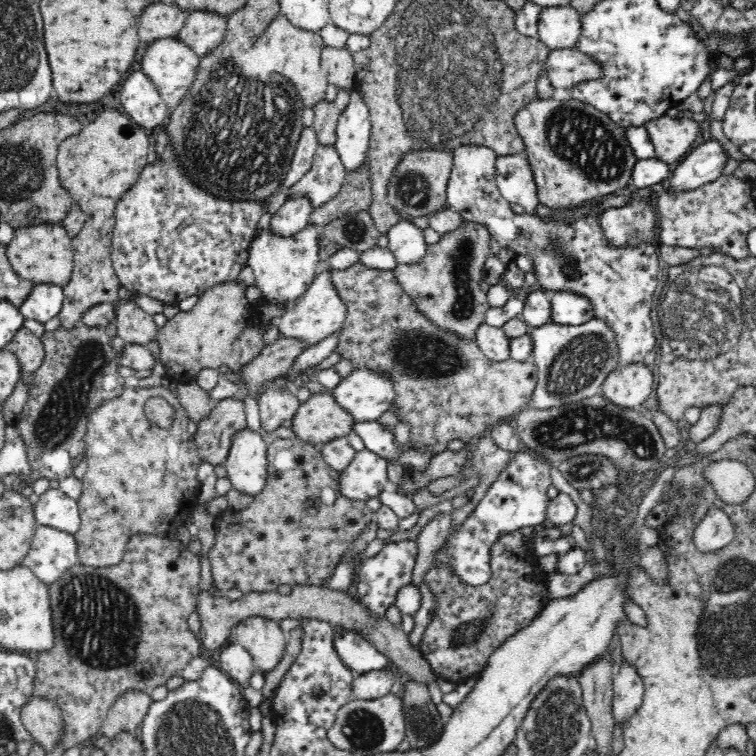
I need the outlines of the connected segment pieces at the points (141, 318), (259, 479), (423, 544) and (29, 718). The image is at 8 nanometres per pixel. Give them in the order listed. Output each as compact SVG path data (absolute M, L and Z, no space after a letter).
M131 298L118 299L112 305L115 310L113 320L117 336L124 342L147 345L151 340L155 340L158 326L154 324L153 315L140 308L136 301Z
M247 426L234 432L224 466L233 487L241 493L256 497L262 492L268 476L267 448L264 438Z
M439 511L432 516L429 523L422 527L420 533L417 535L415 539L417 544L416 566L410 582L415 588L420 589L423 584L422 578L424 578L424 574L432 569L432 564L434 564L434 553L444 544L445 538L450 534L450 528L452 528L450 513Z
M32 694L29 697L22 706L22 724L33 736L34 742L49 751L63 732L62 710L52 700L40 695Z

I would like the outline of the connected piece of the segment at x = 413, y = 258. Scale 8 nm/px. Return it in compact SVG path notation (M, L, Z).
M398 222L386 233L387 247L394 253L398 264L418 262L425 255L427 244L422 230L408 222Z

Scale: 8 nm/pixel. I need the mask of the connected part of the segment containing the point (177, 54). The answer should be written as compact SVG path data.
M168 37L150 43L141 60L143 74L156 86L164 102L171 108L188 94L196 79L200 57L178 37Z

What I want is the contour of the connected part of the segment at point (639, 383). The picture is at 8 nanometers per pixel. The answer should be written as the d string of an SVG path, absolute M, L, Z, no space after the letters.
M644 362L616 367L603 382L603 395L611 403L626 408L639 408L654 390L654 376Z

